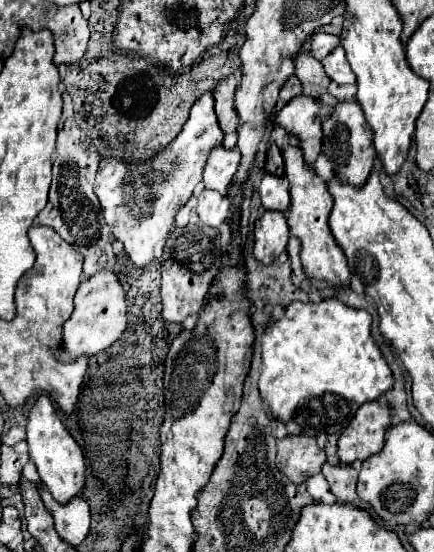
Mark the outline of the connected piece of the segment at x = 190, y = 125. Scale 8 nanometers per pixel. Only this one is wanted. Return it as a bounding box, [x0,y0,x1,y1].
[95,92,223,266]

